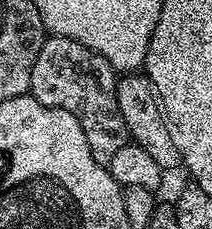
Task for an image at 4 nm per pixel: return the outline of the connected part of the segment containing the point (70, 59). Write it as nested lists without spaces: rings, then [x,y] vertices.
[[[49,36],[38,51],[38,59],[34,59],[30,95],[48,109],[70,111],[70,115],[82,123],[82,131],[86,131],[90,155],[94,155],[100,165],[107,167],[115,153],[130,144],[122,111],[118,111],[117,80],[116,70],[106,63],[102,55],[90,51],[90,47],[74,39]]]

